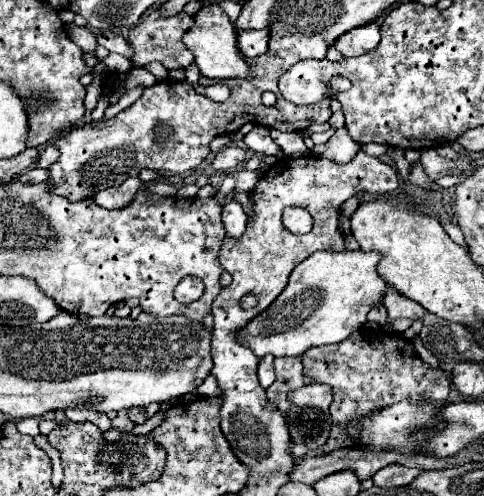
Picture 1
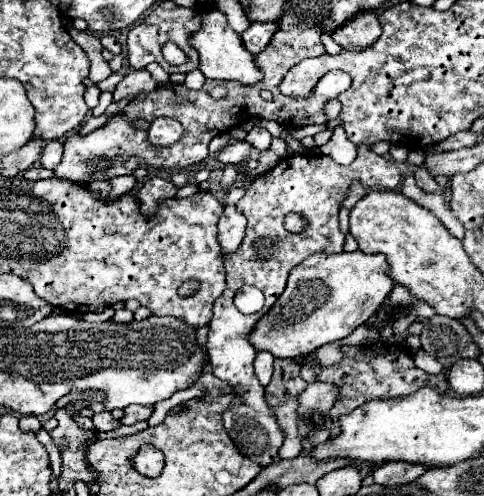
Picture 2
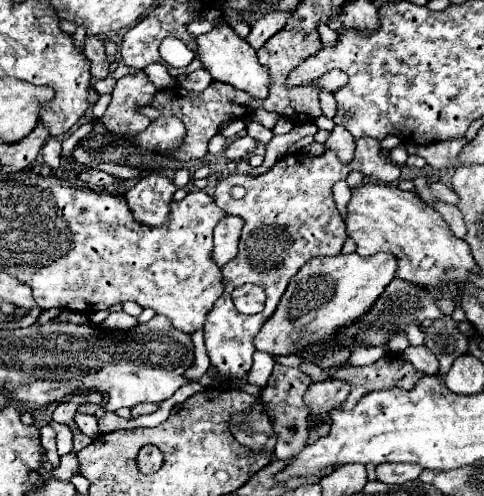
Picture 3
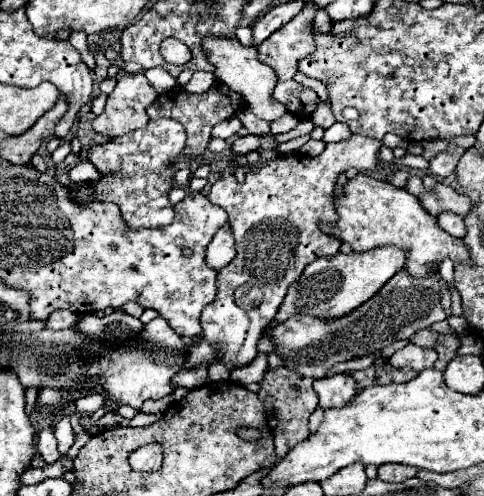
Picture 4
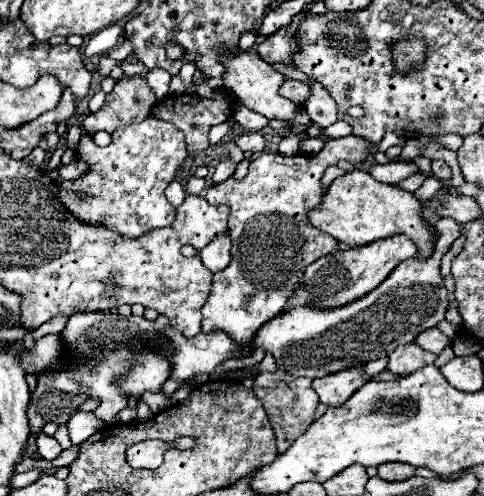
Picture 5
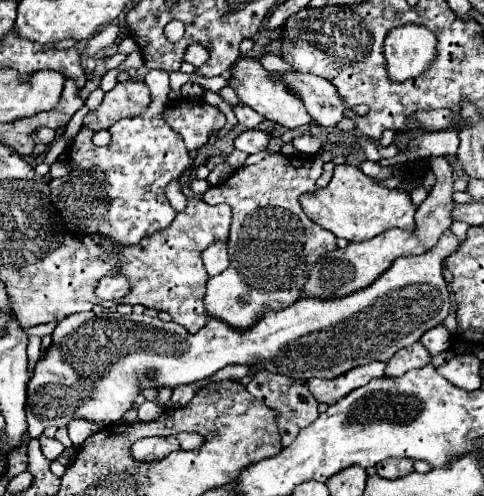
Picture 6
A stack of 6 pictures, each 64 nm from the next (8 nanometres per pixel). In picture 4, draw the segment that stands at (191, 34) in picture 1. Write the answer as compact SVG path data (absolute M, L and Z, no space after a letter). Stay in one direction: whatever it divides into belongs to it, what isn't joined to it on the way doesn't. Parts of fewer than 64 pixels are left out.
M208 34L208 36L204 36L202 50L204 50L208 62L216 68L214 70L216 80L226 84L234 92L240 92L244 96L246 104L248 104L248 110L252 110L258 118L262 118L266 122L274 122L276 118L280 118L288 112L288 110L284 110L284 104L276 104L272 100L272 88L276 86L276 74L272 72L272 68L268 68L266 64L262 64L258 60L258 54L256 54L254 46L240 44L240 40L236 36Z

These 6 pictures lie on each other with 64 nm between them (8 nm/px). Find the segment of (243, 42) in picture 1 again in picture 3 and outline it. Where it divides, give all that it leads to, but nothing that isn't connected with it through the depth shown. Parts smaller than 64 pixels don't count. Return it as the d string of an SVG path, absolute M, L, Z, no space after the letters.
M268 12L268 14L264 14L262 18L258 18L252 24L252 30L246 36L246 42L254 50L262 48L266 44L266 40L272 38L284 26L284 20L288 20L288 12Z

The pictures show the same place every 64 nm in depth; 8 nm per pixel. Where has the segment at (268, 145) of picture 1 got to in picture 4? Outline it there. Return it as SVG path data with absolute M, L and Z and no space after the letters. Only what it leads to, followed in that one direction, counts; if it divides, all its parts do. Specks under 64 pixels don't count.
M244 110L244 112L238 114L238 118L244 124L244 128L248 130L248 134L254 134L254 136L268 136L270 134L270 124L260 120L260 118L256 118L252 112Z

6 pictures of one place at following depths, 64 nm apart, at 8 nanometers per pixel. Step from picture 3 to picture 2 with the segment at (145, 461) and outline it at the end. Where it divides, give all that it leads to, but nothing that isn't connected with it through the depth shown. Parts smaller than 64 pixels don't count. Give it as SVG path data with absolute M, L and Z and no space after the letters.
M144 444L140 446L140 450L134 454L132 458L132 466L136 472L140 472L142 476L148 476L148 478L156 478L160 476L162 468L164 468L164 454L150 446L150 444Z

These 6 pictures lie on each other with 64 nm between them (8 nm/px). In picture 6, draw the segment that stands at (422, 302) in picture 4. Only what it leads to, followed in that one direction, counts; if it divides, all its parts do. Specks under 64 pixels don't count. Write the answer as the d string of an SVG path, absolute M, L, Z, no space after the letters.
M448 228L448 230L440 236L438 244L436 244L430 252L426 252L426 254L422 254L422 256L398 258L398 260L392 264L392 268L388 268L388 272L384 272L384 276L380 276L380 280L376 280L376 284L372 284L372 286L368 286L368 288L364 288L364 290L360 290L360 292L354 292L352 296L344 296L344 298L336 298L336 300L300 298L300 300L296 300L292 306L288 306L288 308L284 308L284 310L280 310L280 312L266 312L266 314L258 320L258 324L252 326L252 328L246 330L246 332L236 332L234 328L224 326L224 322L220 322L220 320L216 320L216 318L210 318L200 332L188 334L188 332L186 332L184 328L180 328L176 322L162 322L160 318L150 318L150 316L146 316L146 314L138 316L138 314L134 314L134 312L128 314L128 316L122 316L122 314L112 312L112 310L102 312L102 314L80 312L80 314L66 316L62 322L58 322L58 326L56 326L56 330L54 330L54 334L52 334L52 346L50 346L50 350L38 360L38 364L36 364L36 368L34 368L34 376L32 376L32 380L28 382L28 396L30 396L30 400L28 400L28 410L32 412L32 414L28 414L28 416L30 416L30 420L32 420L32 416L36 416L36 426L34 426L34 428L36 428L36 438L40 438L40 434L42 434L42 430L44 430L46 426L58 426L58 428L60 428L60 426L68 426L68 422L74 420L74 418L86 418L86 420L104 422L104 424L118 424L118 422L122 420L122 414L132 408L134 400L138 398L138 394L140 394L142 390L146 390L146 388L156 388L156 390L158 390L158 388L162 388L162 386L176 388L176 386L180 386L180 384L198 382L198 380L210 378L214 372L218 372L220 368L224 368L224 366L228 366L228 364L256 364L256 362L262 362L262 360L272 360L280 374L286 374L286 376L292 376L292 378L308 380L308 378L336 378L336 376L340 376L340 374L344 374L344 372L348 372L348 370L352 370L352 368L356 368L356 366L368 364L368 362L372 362L372 360L384 360L384 362L388 362L394 352L398 352L398 350L404 348L404 346L414 344L416 340L420 340L420 336L422 336L424 332L428 332L430 328L442 324L442 320L448 316L450 310L450 293L447 288L448 284L443 277L442 263L446 256L450 256L452 252L458 250L458 246L460 246L458 238L456 238L456 236L452 234L452 230Z

